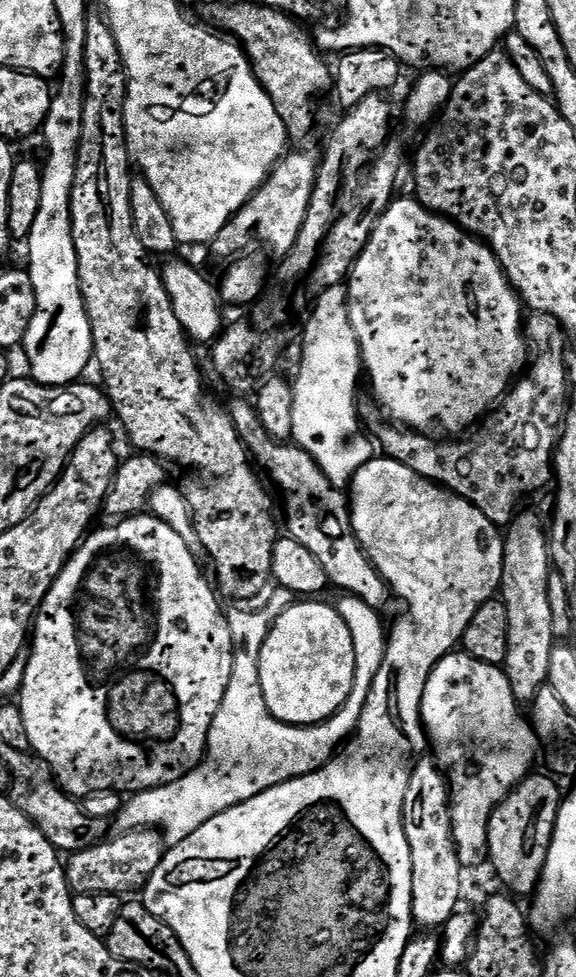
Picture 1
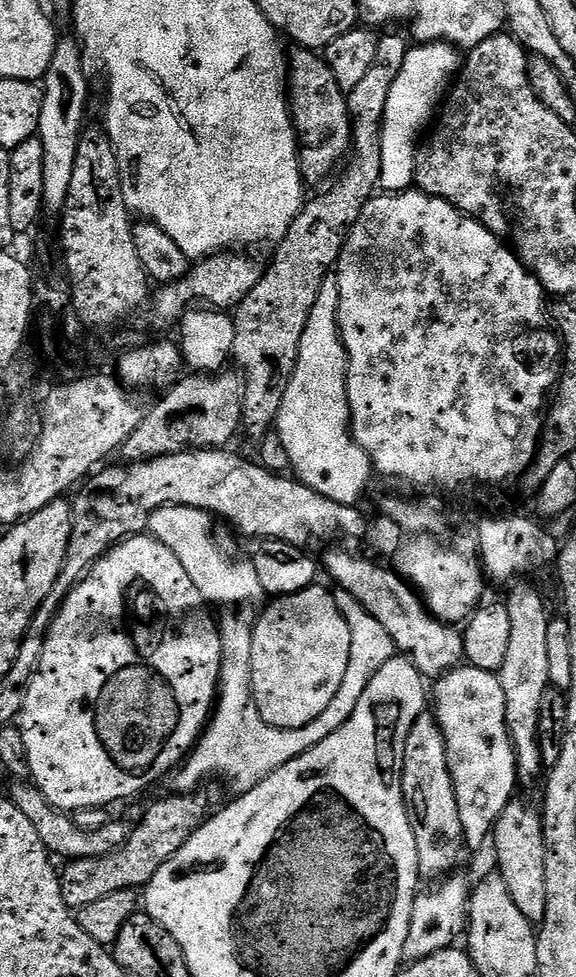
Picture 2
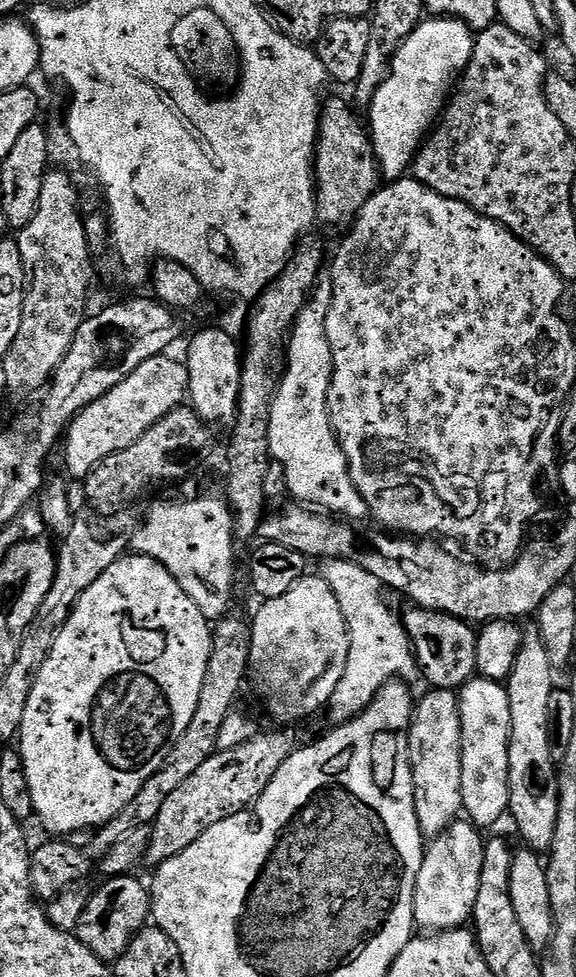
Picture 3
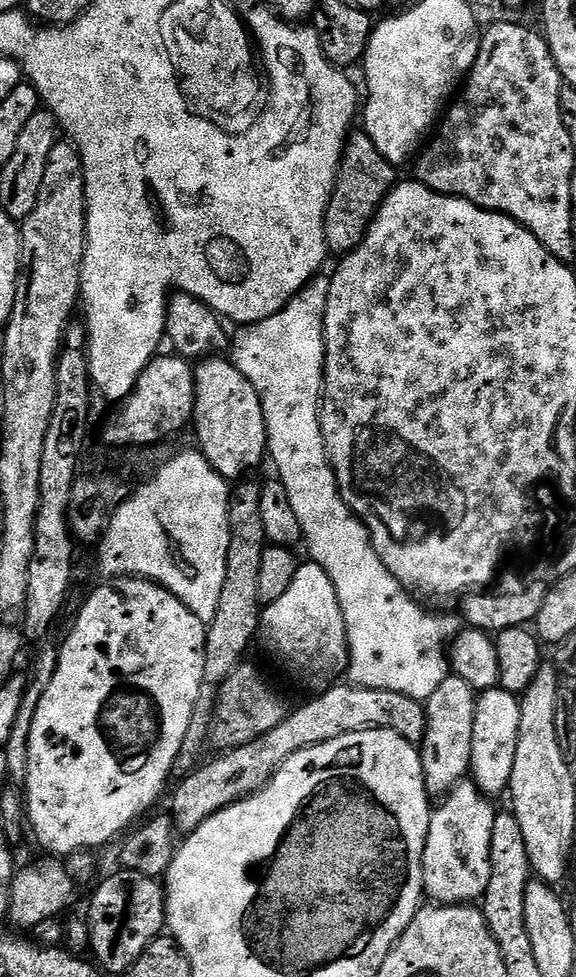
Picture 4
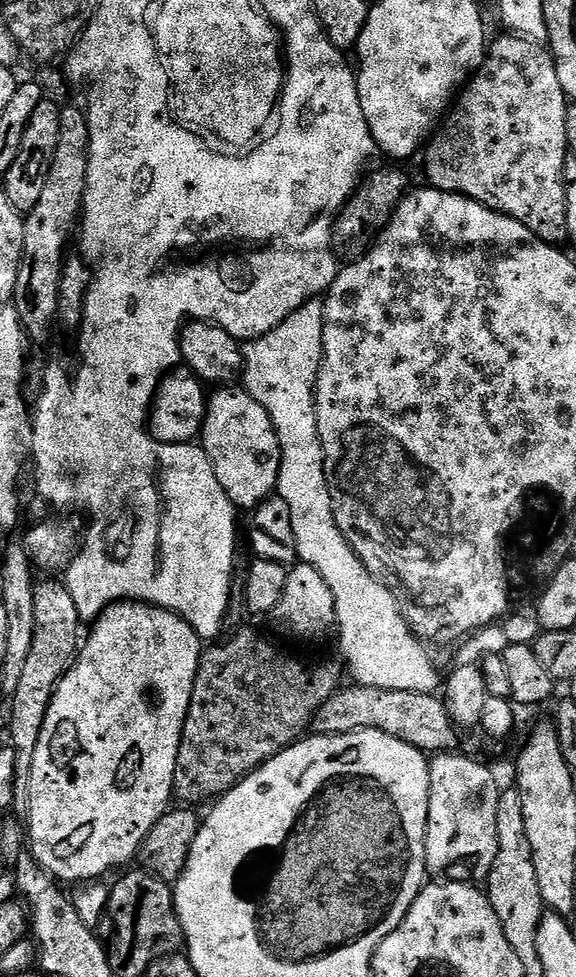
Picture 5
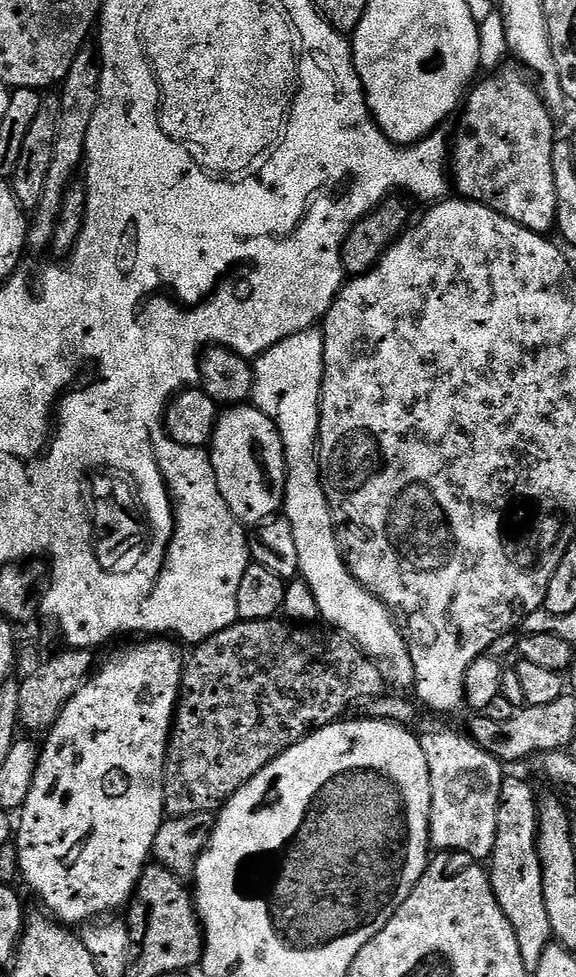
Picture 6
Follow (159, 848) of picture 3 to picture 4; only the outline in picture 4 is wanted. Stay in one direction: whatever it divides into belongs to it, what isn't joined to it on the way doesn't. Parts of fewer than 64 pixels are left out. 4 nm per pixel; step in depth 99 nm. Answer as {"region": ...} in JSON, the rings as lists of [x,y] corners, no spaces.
{"region":[[[337,682],[331,688],[325,688],[313,700],[305,702],[301,708],[287,713],[270,734],[262,734],[246,746],[229,748],[223,754],[216,754],[209,764],[201,763],[179,781],[176,793],[172,796],[170,815],[177,833],[187,834],[198,830],[223,808],[236,804],[245,796],[259,792],[280,769],[282,762],[298,750],[342,738],[342,734],[354,734],[367,728],[390,730],[406,742],[419,746],[424,741],[426,714],[424,704],[394,690],[374,690],[353,686],[348,682]]]}

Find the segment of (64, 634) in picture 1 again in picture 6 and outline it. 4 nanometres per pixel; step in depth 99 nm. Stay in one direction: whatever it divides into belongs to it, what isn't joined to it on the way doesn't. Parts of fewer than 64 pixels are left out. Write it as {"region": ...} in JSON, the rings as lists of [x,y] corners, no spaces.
{"region":[[[144,638],[141,640],[144,640],[141,644],[132,644],[129,648],[114,653],[105,664],[103,661],[85,680],[84,685],[76,691],[74,698],[66,702],[60,717],[53,722],[51,728],[47,729],[48,741],[43,741],[40,750],[40,764],[34,774],[32,789],[26,798],[24,807],[18,812],[18,831],[15,833],[14,843],[18,850],[23,883],[26,882],[32,887],[33,894],[45,904],[43,907],[63,925],[77,926],[76,924],[82,923],[83,920],[88,922],[95,917],[115,913],[131,901],[140,875],[150,863],[154,838],[166,819],[164,786],[168,763],[168,741],[172,738],[172,721],[176,718],[176,704],[180,700],[180,683],[184,677],[186,656],[185,653],[180,653],[181,645],[175,639]]]}

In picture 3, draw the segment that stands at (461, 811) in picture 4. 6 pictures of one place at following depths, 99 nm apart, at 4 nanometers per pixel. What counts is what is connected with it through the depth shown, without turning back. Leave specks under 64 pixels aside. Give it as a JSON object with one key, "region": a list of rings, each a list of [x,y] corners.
{"region":[[[458,818],[441,836],[431,837],[427,841],[422,870],[418,870],[418,878],[414,882],[414,918],[416,928],[429,933],[448,932],[452,928],[463,928],[471,921],[474,914],[474,902],[478,902],[478,890],[482,886],[482,858],[486,843],[481,829],[471,820]]]}

